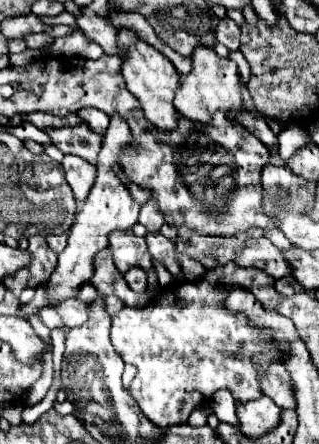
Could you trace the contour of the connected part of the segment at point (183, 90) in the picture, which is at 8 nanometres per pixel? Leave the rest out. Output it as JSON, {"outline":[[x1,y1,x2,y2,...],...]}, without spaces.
{"outline":[[197,45,195,51,191,53,191,71,189,75,179,79,179,89,175,91,175,107,187,115,189,119,195,121,205,121,211,115,211,109,223,109,227,107,241,107,243,99,239,93,239,75,237,75,237,65,235,61,227,57,219,57,213,49]]}

